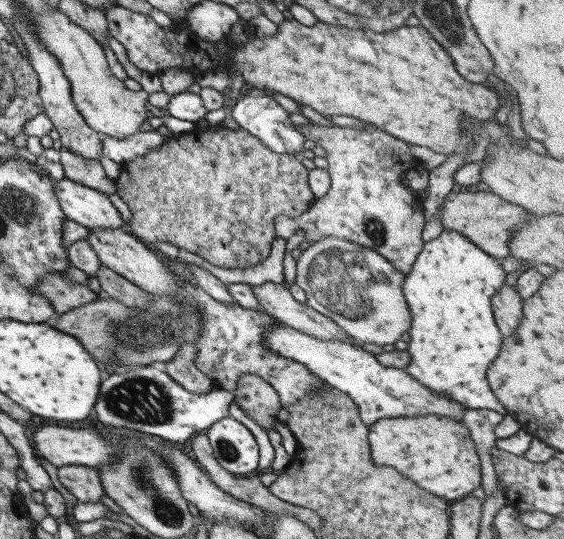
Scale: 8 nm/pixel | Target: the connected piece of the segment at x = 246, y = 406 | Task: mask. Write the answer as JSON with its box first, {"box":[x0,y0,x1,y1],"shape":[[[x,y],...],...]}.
{"box":[233,374,282,432],"shape":[[[242,374],[236,379],[233,402],[236,403],[247,417],[259,424],[266,432],[273,430],[274,422],[278,421],[278,411],[282,407],[278,402],[276,391],[270,384],[264,383],[256,374]]]}

